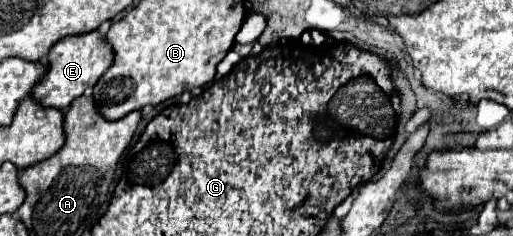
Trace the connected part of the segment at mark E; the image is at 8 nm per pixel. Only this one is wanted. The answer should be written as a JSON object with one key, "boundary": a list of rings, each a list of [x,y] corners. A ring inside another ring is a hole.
{"boundary":[[[100,31],[64,37],[50,49],[50,53],[48,53],[50,71],[34,87],[32,97],[44,107],[66,109],[66,107],[70,107],[70,103],[74,99],[78,99],[80,95],[90,91],[98,83],[98,79],[104,75],[104,71],[110,69],[112,61],[114,61],[114,51]]]}

